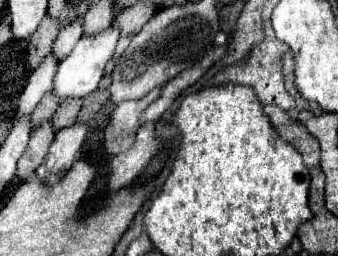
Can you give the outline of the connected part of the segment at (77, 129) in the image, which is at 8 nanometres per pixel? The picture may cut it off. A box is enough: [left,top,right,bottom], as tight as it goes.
[36,122,88,184]

